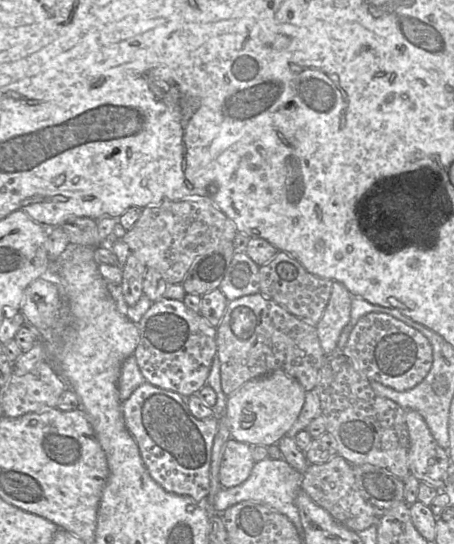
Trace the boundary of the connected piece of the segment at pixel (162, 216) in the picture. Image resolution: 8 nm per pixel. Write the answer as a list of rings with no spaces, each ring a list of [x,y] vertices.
[[[184,199],[149,205],[142,209],[141,215],[134,226],[127,230],[120,239],[124,241],[141,263],[147,268],[154,268],[170,284],[183,282],[189,269],[197,259],[206,252],[223,245],[233,243],[237,233],[235,224],[215,205],[203,199]]]

